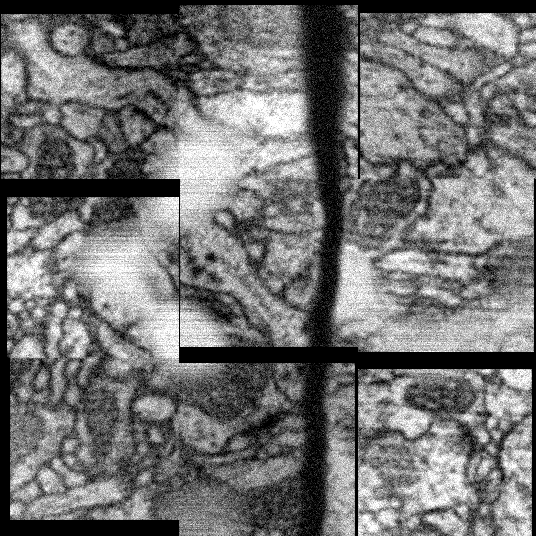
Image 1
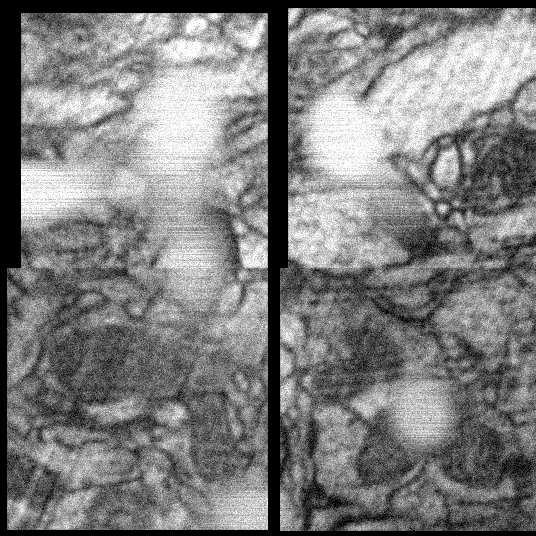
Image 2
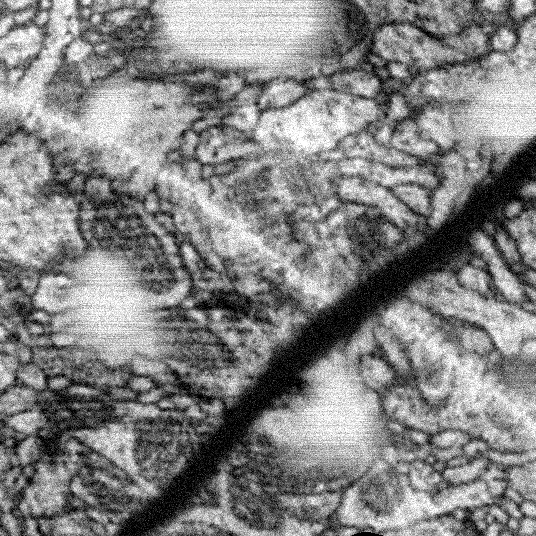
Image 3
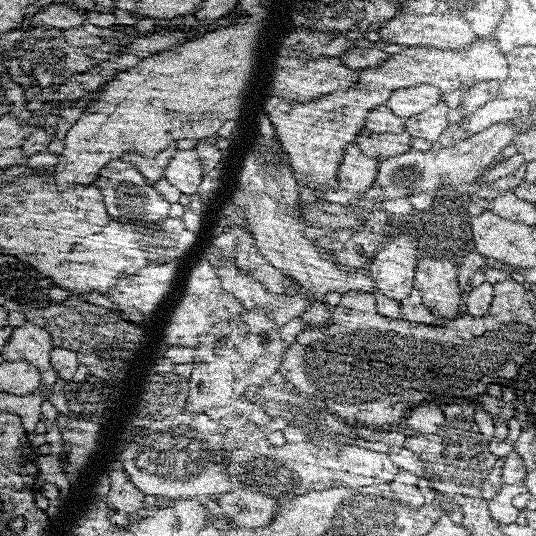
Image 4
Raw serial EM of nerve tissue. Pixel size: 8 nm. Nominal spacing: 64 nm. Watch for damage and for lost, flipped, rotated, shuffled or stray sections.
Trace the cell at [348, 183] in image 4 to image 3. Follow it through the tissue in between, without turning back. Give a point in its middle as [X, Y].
[416, 199]

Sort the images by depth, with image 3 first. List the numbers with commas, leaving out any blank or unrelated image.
3, 1, 2, 4

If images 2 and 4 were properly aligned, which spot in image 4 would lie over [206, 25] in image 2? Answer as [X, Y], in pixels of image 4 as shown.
[432, 3]

